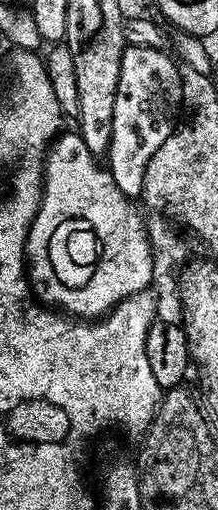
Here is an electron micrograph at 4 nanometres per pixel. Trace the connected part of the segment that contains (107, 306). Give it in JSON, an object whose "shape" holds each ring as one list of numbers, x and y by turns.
{"shape":[[63,132,50,143,44,159,42,203,26,237,26,265,35,299,82,320,101,318,130,294,143,293,155,281,147,219,142,219,135,203,116,186,110,171,98,167,98,162,77,132]]}

